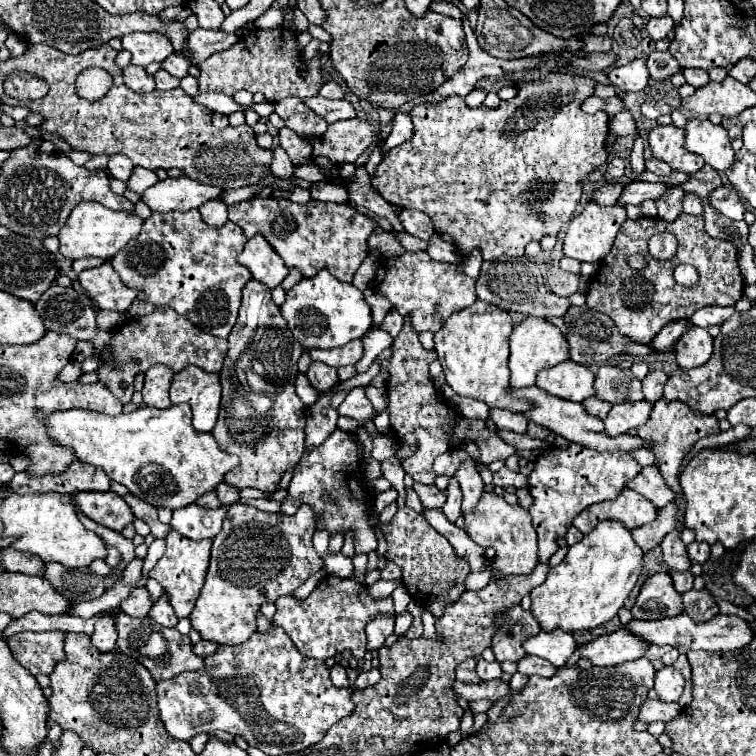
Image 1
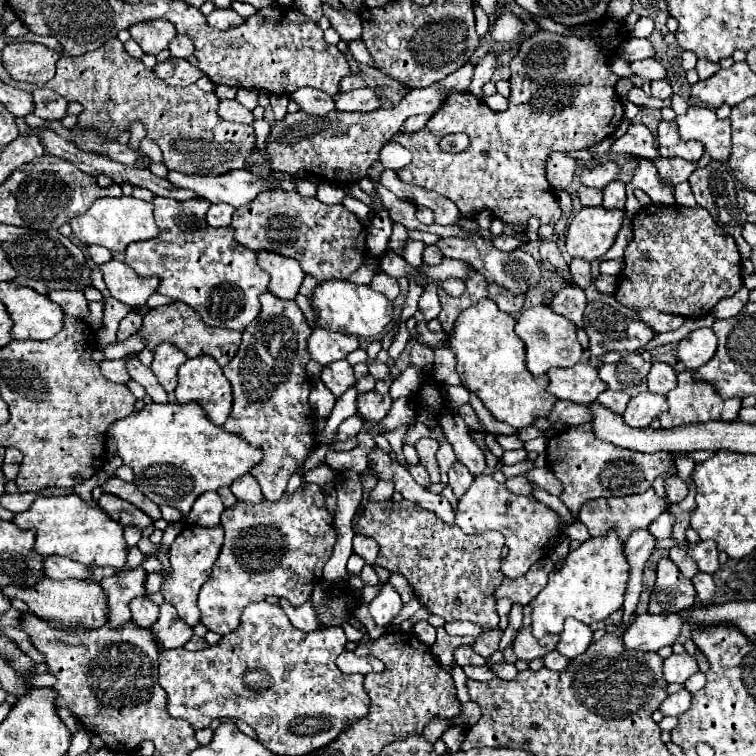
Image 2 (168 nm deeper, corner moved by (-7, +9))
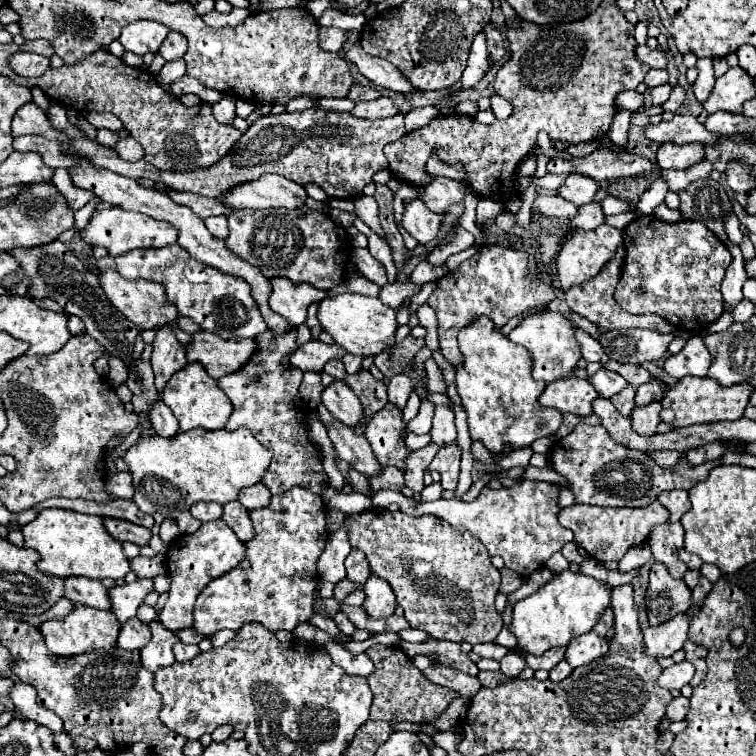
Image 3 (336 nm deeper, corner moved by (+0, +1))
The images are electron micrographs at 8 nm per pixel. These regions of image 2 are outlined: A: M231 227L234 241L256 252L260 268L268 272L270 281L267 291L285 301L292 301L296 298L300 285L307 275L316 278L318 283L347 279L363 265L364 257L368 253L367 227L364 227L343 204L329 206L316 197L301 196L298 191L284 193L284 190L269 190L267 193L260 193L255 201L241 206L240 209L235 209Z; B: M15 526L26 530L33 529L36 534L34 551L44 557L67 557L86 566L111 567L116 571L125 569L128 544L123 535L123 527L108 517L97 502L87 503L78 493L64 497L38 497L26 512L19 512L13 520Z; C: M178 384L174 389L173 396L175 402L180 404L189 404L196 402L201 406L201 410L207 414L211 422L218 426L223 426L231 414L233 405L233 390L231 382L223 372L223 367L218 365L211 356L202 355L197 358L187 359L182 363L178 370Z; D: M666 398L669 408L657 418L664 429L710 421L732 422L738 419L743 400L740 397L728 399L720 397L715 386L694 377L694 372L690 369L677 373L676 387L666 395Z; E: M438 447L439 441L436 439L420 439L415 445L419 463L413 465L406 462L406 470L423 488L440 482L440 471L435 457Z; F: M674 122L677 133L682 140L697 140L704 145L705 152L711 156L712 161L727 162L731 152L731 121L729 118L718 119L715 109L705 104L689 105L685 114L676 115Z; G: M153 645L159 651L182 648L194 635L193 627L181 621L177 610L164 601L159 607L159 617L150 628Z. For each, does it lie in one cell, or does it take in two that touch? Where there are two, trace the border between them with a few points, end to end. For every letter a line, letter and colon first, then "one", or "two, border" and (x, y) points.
A: two, border (257, 253), (265, 249), (268, 252), (291, 257), (307, 274)
B: one
C: one
D: one
E: two, border (419, 462), (427, 472), (428, 480), (431, 483)
F: one
G: one

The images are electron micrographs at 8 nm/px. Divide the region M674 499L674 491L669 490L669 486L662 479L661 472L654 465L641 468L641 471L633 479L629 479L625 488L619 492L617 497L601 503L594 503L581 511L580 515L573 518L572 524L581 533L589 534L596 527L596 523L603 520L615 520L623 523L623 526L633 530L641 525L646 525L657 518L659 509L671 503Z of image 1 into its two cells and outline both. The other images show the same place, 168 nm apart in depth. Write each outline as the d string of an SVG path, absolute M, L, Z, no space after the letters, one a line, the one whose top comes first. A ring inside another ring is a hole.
M654 465L641 468L637 476L629 479L626 487L648 499L657 510L674 499L674 491L669 490L665 479L662 479L661 472Z
M625 486L617 497L601 503L594 503L573 518L572 524L581 533L589 534L596 523L603 520L615 520L633 530L646 525L657 518L658 510L642 495Z

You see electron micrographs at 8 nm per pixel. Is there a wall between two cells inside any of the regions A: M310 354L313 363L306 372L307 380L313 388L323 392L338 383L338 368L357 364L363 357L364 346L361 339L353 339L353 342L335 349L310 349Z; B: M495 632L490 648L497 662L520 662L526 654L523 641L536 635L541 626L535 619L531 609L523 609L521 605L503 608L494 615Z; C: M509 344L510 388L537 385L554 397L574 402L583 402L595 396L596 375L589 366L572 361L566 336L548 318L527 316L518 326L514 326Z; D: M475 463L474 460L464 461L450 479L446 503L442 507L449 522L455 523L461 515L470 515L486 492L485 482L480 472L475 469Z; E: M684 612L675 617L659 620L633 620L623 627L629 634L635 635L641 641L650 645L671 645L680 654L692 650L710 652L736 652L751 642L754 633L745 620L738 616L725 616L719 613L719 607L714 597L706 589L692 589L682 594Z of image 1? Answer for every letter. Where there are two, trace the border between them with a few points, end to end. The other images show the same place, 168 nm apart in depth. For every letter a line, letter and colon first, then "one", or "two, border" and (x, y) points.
A: two, border (313, 361), (319, 360), (337, 368)
B: one
C: two, border (569, 358), (542, 369), (535, 376), (534, 384)
D: two, border (453, 476), (456, 478), (457, 486), (462, 495), (462, 514)
E: two, border (683, 612), (695, 622), (703, 622), (719, 614)

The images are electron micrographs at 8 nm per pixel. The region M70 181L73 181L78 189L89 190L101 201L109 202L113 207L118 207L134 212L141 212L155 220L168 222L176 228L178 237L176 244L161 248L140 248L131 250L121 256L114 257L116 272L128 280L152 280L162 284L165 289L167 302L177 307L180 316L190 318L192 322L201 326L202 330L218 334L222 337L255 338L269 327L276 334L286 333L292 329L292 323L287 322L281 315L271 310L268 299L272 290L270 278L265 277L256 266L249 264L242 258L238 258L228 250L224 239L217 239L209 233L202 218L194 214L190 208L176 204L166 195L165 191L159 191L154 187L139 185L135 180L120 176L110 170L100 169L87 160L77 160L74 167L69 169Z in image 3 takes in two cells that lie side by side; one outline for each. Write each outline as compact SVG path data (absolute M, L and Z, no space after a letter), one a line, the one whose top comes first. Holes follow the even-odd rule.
M77 160L74 167L70 167L69 174L70 181L73 181L73 184L78 186L78 189L89 190L90 193L94 193L95 197L100 198L101 201L109 202L113 207L141 212L155 220L168 222L177 230L177 245L185 249L191 257L195 258L198 262L222 270L222 272L226 272L226 274L243 278L243 280L250 284L254 301L257 301L262 318L274 335L286 333L289 329L292 329L292 323L287 322L281 315L273 312L268 304L272 290L270 278L265 277L256 266L232 254L232 251L228 250L227 245L225 245L224 239L217 239L212 236L209 230L207 230L203 219L199 218L197 214L194 214L190 208L173 202L173 200L166 195L165 191L159 191L154 187L143 188L143 186L129 177L120 176L110 170L100 169L96 167L95 164L88 163L87 160Z
M177 243L161 248L131 250L114 257L114 262L116 272L123 278L152 280L162 284L167 302L177 307L180 316L190 318L202 330L222 337L254 339L267 329L247 281L198 262Z

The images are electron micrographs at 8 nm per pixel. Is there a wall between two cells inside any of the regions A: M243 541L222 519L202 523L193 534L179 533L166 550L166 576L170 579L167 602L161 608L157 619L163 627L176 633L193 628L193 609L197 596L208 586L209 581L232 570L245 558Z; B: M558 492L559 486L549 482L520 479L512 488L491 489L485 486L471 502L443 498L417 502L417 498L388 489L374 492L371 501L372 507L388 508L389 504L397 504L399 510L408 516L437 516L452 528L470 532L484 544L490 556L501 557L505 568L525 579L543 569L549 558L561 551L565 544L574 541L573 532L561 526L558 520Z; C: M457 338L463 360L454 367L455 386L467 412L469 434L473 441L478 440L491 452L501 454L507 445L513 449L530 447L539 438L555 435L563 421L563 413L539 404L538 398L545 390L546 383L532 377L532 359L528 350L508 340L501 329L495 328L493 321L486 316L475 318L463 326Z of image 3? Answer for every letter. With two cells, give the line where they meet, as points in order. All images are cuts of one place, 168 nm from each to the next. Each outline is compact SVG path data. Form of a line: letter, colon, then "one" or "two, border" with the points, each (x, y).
A: one
B: one
C: one

